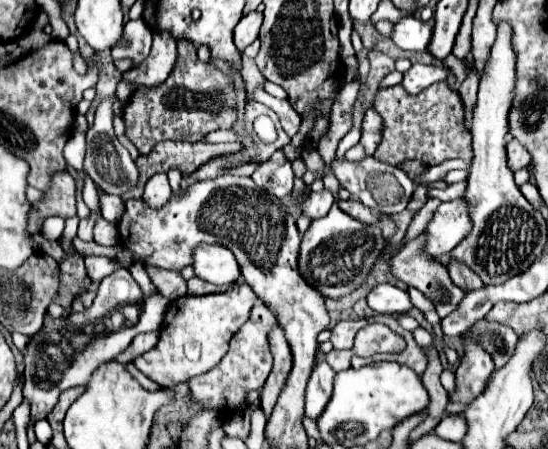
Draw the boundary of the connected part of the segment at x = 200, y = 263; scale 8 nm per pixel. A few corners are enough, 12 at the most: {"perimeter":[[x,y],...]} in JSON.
{"perimeter":[[199,245],[197,277],[215,285],[241,279],[237,259],[223,245]]}

